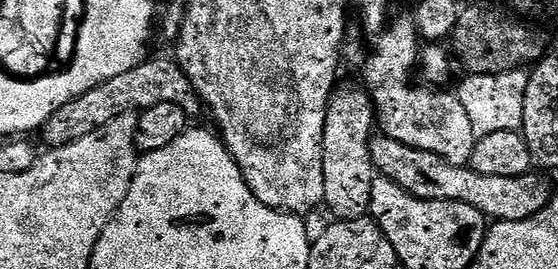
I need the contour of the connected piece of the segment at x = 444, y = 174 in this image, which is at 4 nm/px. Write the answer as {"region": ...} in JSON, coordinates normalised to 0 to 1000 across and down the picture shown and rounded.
{"region":[[[677,509],[665,520],[667,613],[686,662],[711,680],[728,717],[735,717],[751,740],[797,740],[799,747],[828,747],[835,762],[849,762],[876,818],[912,829],[914,822],[935,822],[943,810],[941,788],[932,784],[939,770],[937,740],[944,732],[946,695],[953,680],[952,647],[930,651],[928,658],[900,658],[889,669],[885,658],[871,658],[848,636],[844,617],[817,621],[812,606],[803,606],[796,591],[771,569],[756,561],[747,546],[731,546],[724,532],[715,532],[694,509]]]}

